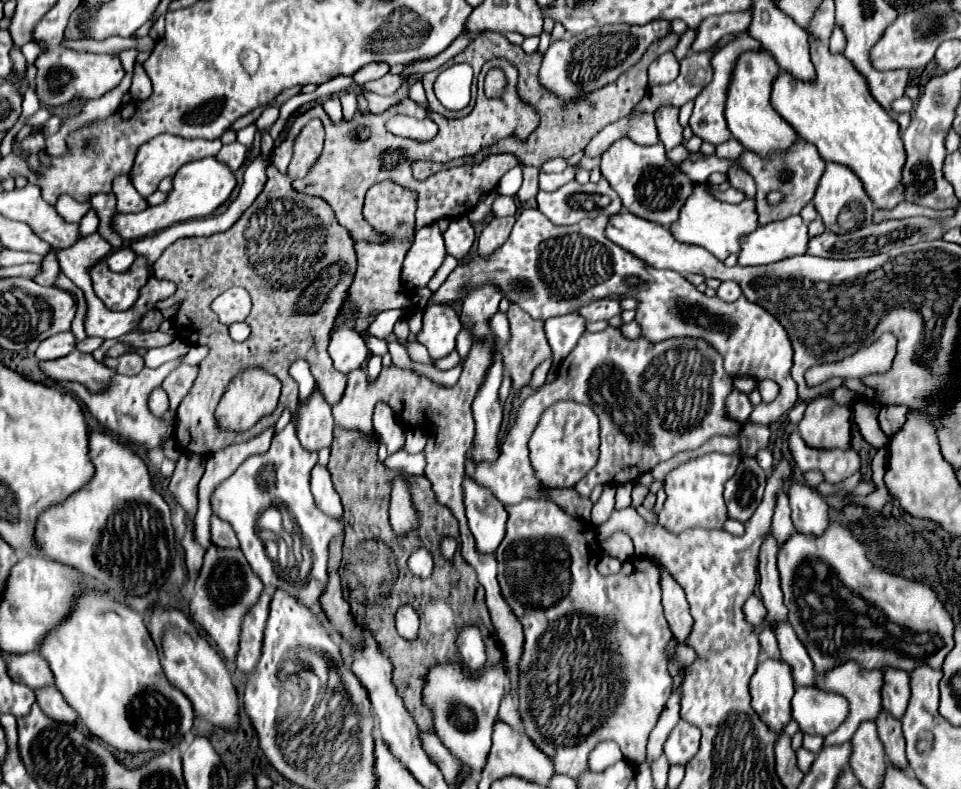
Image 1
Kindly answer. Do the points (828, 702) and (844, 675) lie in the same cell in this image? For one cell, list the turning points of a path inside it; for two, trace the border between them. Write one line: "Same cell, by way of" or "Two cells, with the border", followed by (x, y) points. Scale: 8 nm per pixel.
Two cells, with the border (814, 686), (819, 688), (819, 690), (829, 691), (844, 696), (844, 699), (847, 699), (849, 709), (847, 719), (836, 729)

